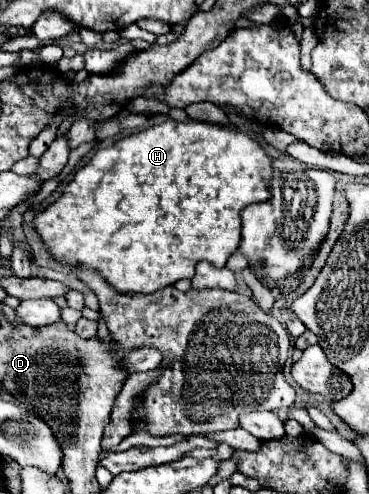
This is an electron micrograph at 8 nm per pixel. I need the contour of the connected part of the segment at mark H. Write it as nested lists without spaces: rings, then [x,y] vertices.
[[[165,120],[161,124],[147,128],[147,130],[125,136],[107,148],[97,150],[97,154],[91,158],[91,162],[85,164],[75,174],[75,178],[67,184],[63,196],[35,216],[35,228],[41,234],[49,252],[53,254],[53,258],[57,258],[65,264],[71,264],[71,266],[91,266],[91,268],[99,270],[105,276],[105,280],[123,294],[125,292],[149,294],[149,292],[155,292],[159,288],[165,288],[169,284],[175,284],[181,278],[193,278],[195,266],[201,260],[211,262],[215,268],[225,266],[227,258],[237,250],[239,240],[241,240],[241,210],[249,204],[267,202],[271,198],[271,188],[269,188],[271,178],[273,178],[271,176],[271,172],[273,172],[271,162],[273,162],[273,158],[265,152],[265,148],[257,140],[249,138],[245,132],[241,132],[235,126],[195,122],[195,120],[191,120],[191,122],[169,122],[169,120]]]

